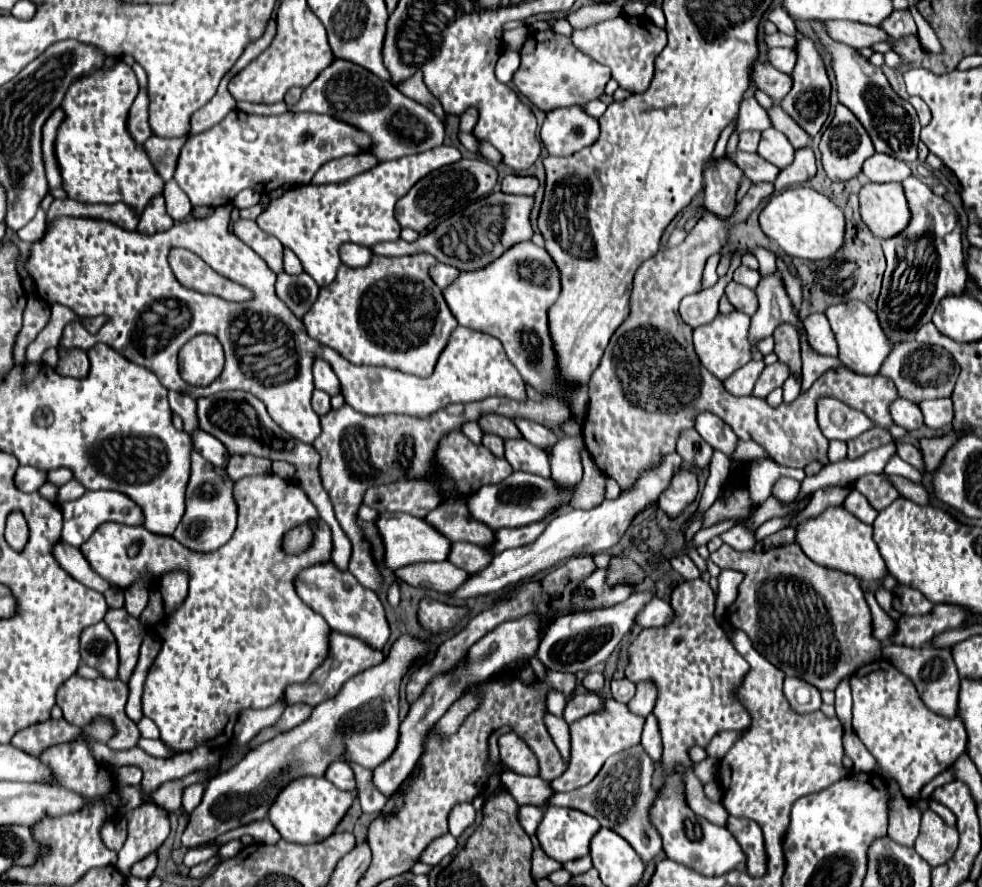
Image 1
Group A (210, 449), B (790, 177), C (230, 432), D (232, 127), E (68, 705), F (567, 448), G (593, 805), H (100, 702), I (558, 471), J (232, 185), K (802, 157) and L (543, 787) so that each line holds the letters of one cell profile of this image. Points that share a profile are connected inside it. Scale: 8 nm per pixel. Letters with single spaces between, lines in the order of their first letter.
A
B K
C
D J
E H
F I
G
L

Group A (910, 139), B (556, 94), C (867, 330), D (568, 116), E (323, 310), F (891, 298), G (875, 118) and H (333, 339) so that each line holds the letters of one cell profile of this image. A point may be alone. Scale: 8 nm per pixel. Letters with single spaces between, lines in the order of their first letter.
A G
B
C
D
E H
F

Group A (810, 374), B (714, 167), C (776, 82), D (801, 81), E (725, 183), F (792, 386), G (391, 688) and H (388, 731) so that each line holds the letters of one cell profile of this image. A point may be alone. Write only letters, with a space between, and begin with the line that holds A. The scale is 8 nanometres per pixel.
A
B E
C
D
F
G H

